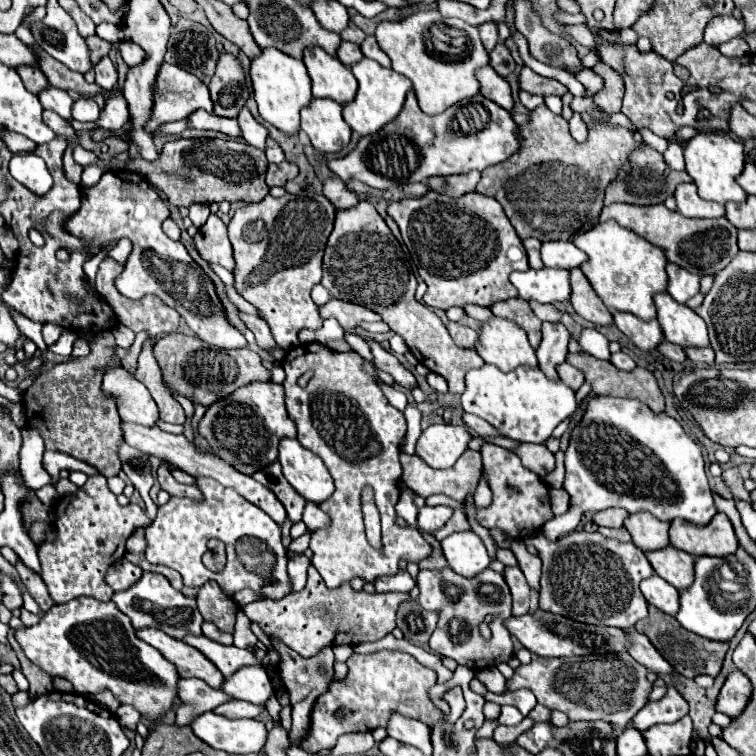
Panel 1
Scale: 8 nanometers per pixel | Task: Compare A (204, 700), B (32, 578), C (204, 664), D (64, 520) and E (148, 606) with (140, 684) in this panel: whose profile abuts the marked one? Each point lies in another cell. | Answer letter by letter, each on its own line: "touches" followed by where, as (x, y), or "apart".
A: touches (176, 686)
B: touches (48, 609)
C: touches (157, 651)
D: touches (83, 596)
E: touches (123, 613)

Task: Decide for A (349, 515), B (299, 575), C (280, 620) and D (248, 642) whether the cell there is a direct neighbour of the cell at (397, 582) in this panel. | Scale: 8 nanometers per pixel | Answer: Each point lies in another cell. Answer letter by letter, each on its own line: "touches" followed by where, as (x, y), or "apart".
A: touches (386, 575)
B: apart
C: touches (391, 591)
D: apart

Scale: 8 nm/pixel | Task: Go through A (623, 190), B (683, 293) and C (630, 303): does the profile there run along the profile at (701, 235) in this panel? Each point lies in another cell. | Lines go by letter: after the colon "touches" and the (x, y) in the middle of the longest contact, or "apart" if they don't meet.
A: touches (633, 204)
B: touches (684, 268)
C: touches (638, 234)

